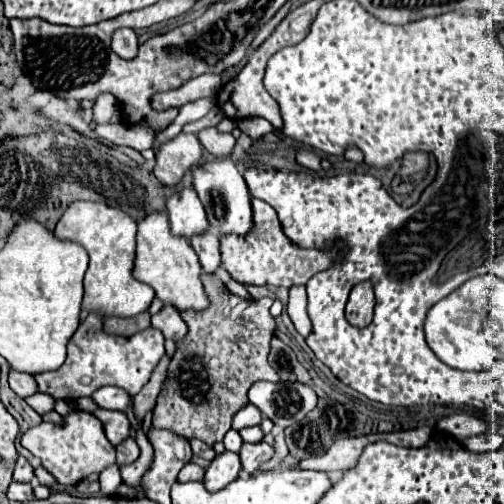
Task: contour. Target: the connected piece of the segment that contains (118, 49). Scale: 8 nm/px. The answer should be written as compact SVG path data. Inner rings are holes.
M118 29L112 36L110 49L124 59L133 59L138 53L138 37L132 29Z

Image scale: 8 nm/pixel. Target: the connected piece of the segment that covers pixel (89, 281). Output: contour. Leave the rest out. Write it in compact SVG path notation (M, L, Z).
M74 201L58 221L54 235L62 241L66 239L82 245L90 255L90 267L84 277L84 311L104 317L134 317L150 307L156 297L154 289L136 281L132 275L136 253L136 221L130 215L104 203Z

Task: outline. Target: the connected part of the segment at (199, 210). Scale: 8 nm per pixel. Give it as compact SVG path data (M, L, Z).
M184 189L182 193L170 197L166 201L168 217L170 217L170 229L178 237L194 237L208 231L208 219L206 211L196 195L194 189Z

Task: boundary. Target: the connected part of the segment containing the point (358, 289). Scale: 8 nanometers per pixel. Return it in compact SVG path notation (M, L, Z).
M358 283L348 299L346 305L346 319L356 325L356 327L366 327L372 321L372 311L374 311L374 291L372 285L366 283Z

